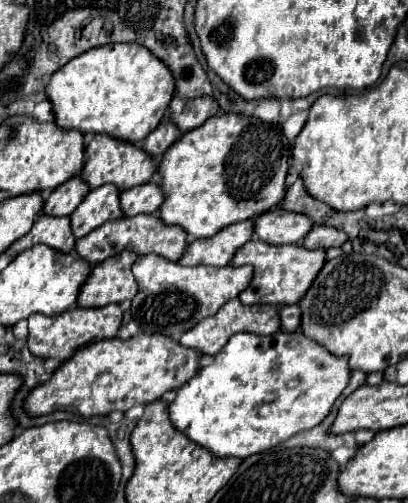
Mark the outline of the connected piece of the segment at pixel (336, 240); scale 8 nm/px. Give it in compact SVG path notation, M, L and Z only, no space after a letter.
M314 225L310 233L304 237L302 245L306 249L328 249L328 247L340 247L348 235L340 229L326 227L326 225Z

